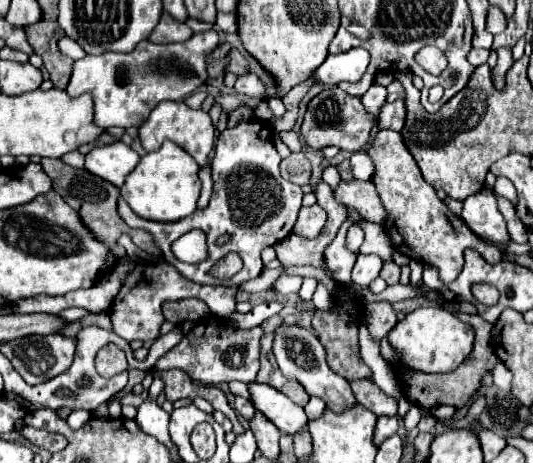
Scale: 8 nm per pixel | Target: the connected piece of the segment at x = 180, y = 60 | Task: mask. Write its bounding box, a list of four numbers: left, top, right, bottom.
[65,28,219,128]

